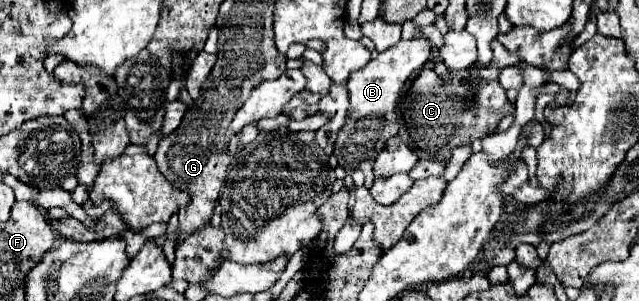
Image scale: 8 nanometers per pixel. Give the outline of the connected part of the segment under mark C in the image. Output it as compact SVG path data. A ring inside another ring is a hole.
M497 39L493 41L493 59L489 61L489 67L481 67L477 71L477 91L473 91L473 109L475 113L463 113L459 111L459 101L465 99L465 75L469 71L449 71L445 75L437 75L433 69L423 69L409 87L405 87L403 97L401 97L401 119L409 131L409 137L413 145L423 153L425 159L435 159L435 161L449 161L451 151L469 145L475 139L481 139L489 133L493 133L499 125L499 121L515 111L515 105L507 99L505 89L499 85L499 73L509 67L519 63L517 55L507 51Z

